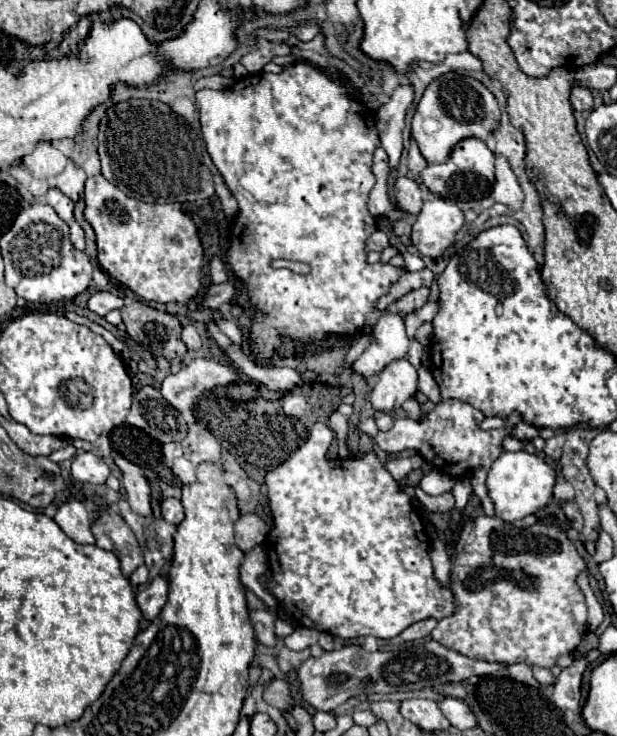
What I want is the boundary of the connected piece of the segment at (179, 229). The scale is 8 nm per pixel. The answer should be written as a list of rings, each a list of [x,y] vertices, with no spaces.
[[[102,175],[86,179],[84,187],[86,197],[86,219],[96,233],[98,245],[98,261],[100,267],[108,273],[108,277],[120,281],[138,297],[152,301],[152,303],[182,303],[186,305],[202,287],[202,261],[204,249],[196,233],[196,225],[188,215],[180,211],[178,203],[170,205],[148,205],[136,199],[126,197],[118,187],[108,183]]]

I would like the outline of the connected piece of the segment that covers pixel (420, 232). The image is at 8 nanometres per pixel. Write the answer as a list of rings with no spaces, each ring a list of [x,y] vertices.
[[[434,197],[424,201],[424,207],[412,227],[412,245],[420,251],[420,255],[440,257],[462,225],[464,213],[458,205],[454,201]]]

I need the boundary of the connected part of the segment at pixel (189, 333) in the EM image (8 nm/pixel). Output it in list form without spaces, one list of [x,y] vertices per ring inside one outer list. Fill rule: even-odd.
[[[186,325],[186,327],[184,327],[184,331],[182,331],[182,341],[186,343],[186,347],[188,347],[190,351],[202,349],[202,337],[198,335],[198,331],[196,331],[194,325]]]

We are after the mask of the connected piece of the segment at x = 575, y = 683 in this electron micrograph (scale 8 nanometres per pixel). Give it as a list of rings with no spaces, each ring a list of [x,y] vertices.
[[[574,659],[574,663],[566,669],[562,669],[562,673],[556,679],[554,685],[554,693],[552,693],[552,701],[558,709],[572,709],[574,713],[582,711],[580,699],[580,685],[582,685],[582,673],[586,669],[586,659]]]

